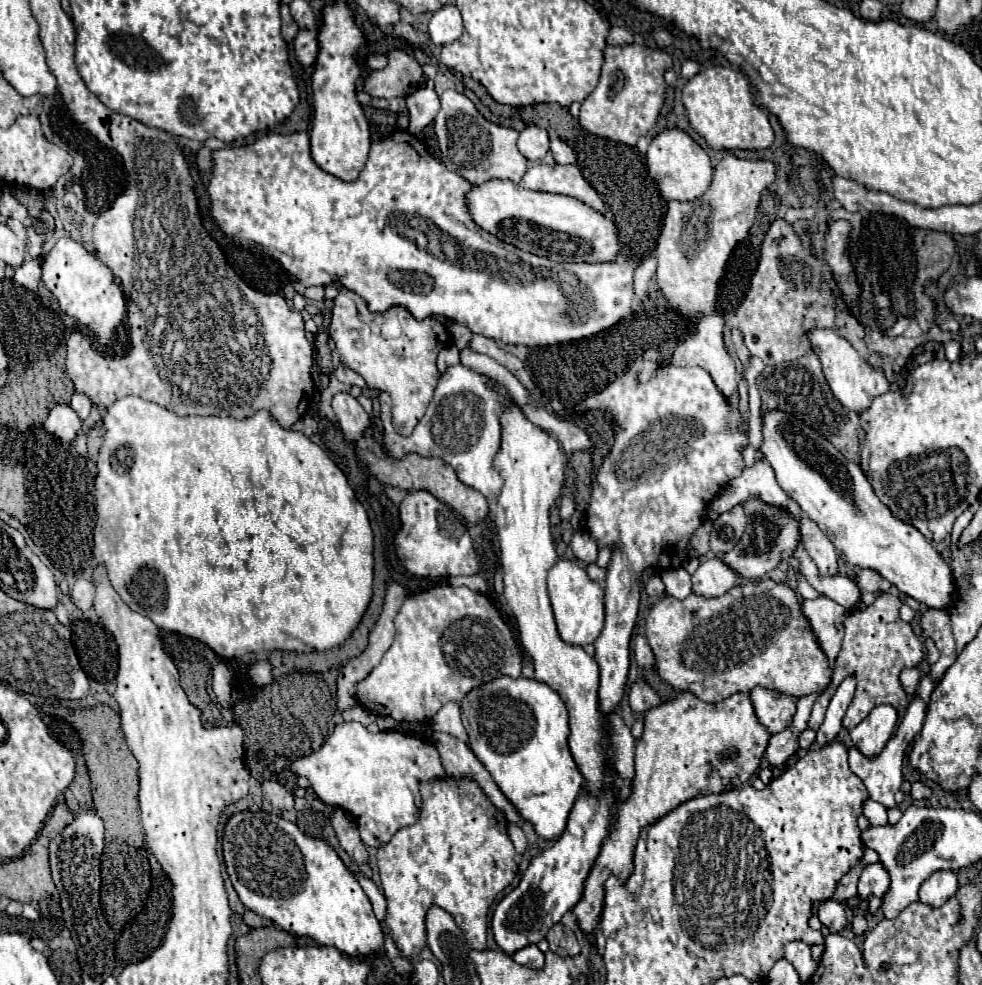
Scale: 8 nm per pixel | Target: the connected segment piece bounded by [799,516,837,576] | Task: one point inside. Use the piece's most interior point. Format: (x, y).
(819, 547)

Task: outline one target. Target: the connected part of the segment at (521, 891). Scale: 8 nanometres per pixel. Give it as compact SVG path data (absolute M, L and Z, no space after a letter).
M605 792L605 796L601 798L579 794L569 814L565 832L555 840L551 848L545 848L537 858L531 860L519 886L497 904L491 920L491 930L495 942L505 954L511 956L521 948L543 940L547 930L553 924L557 924L563 918L563 914L579 902L583 882L591 870L593 860L601 850L605 836L609 834L611 802L611 792Z

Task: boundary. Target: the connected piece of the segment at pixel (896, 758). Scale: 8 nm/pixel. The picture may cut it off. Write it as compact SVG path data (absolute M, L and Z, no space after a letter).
M915 696L905 712L905 718L901 720L895 736L889 740L889 744L885 746L885 750L877 756L877 758L865 758L857 748L849 748L849 766L851 770L863 780L863 784L867 786L867 792L873 800L881 802L885 808L895 808L895 792L899 790L903 778L901 778L901 766L903 766L903 754L905 748L909 746L909 742L919 734L921 726L923 726L923 718L925 718L925 702L921 696Z

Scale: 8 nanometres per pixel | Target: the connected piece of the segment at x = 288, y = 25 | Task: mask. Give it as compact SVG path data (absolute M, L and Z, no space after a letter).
M281 4L281 36L283 36L283 40L287 44L291 44L297 32L299 32L299 28L297 28L295 20L291 18L291 14L289 14L289 6Z

